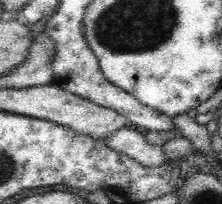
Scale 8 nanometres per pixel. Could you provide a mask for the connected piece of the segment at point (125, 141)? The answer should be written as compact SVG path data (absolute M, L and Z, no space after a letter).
M123 127L114 132L112 137L107 137L103 143L117 152L125 153L145 167L167 163L169 160L164 155L162 148L159 145L148 143L144 135Z

